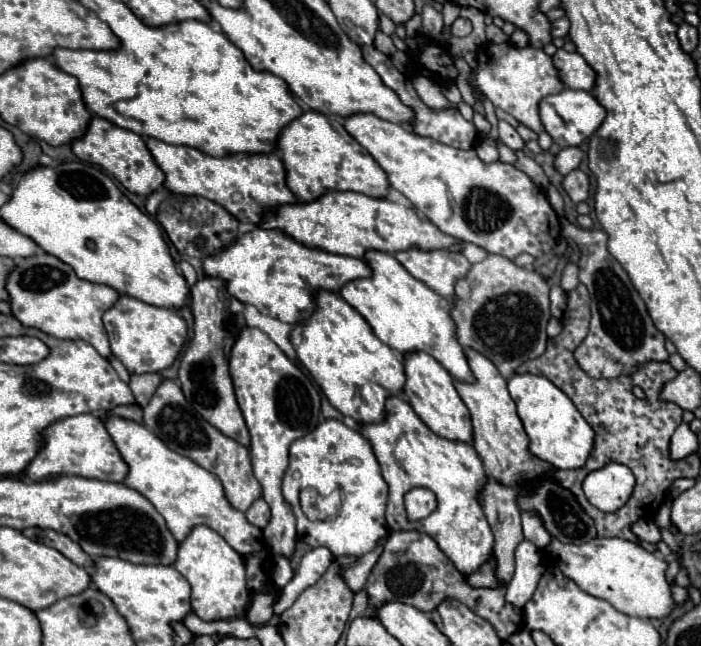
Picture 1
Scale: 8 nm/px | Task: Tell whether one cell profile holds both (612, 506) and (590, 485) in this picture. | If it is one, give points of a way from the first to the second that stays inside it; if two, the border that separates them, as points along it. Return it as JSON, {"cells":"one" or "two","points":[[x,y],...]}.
{"cells":"one","points":[[600,494]]}

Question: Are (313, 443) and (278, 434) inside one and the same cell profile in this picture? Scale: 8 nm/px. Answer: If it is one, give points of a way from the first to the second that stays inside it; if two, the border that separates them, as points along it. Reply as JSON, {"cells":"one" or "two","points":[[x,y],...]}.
{"cells":"two","points":[[296,521],[291,506],[285,501],[282,494],[282,480],[289,464],[289,449],[297,439],[301,439],[301,437],[311,433],[320,423]]}

